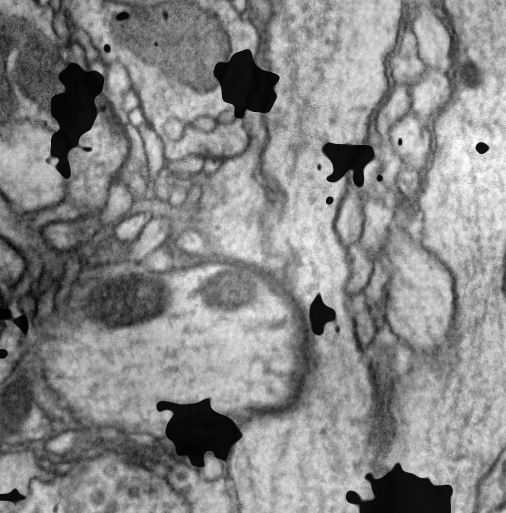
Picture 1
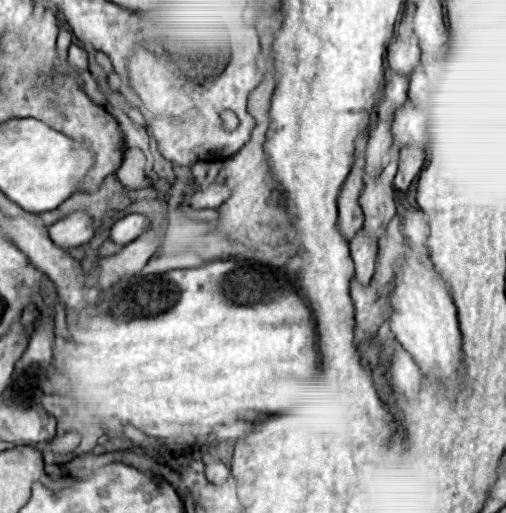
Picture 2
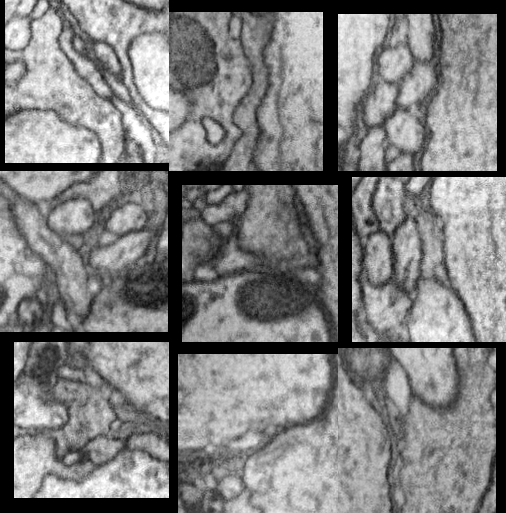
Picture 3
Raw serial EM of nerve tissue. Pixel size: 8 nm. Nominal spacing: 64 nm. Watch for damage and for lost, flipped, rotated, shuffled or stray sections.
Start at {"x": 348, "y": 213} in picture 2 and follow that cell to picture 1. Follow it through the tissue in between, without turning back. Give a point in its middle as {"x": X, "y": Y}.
{"x": 349, "y": 223}

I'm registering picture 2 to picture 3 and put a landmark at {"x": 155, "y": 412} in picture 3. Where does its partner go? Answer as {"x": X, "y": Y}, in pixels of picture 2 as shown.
{"x": 142, "y": 427}

